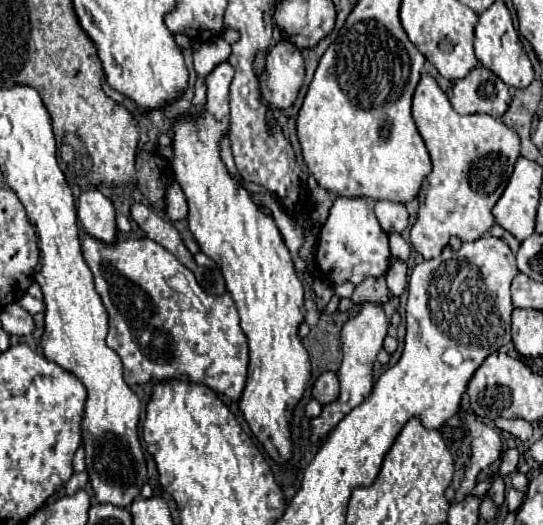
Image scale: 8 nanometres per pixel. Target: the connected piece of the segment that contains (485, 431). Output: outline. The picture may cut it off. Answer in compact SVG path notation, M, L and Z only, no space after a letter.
M466 404L460 406L460 410L464 412L464 422L472 434L472 458L470 458L470 466L466 468L464 480L460 484L460 488L456 490L455 498L451 503L458 503L462 501L468 492L474 490L477 483L477 476L480 470L492 466L500 454L502 454L502 440L500 434L486 426L484 422L478 422L476 416L472 414L470 408L466 408Z

